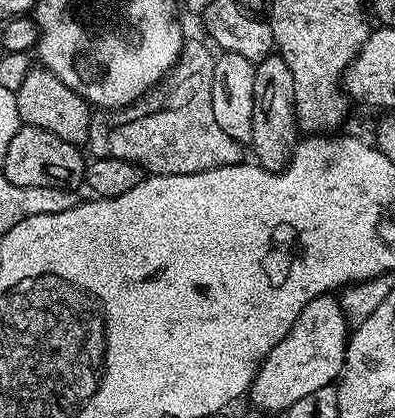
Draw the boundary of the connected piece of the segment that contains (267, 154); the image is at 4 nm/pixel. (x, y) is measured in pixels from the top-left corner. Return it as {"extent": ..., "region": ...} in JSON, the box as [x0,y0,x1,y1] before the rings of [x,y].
{"extent":[249,54,299,172],"region":[[[270,54],[266,60],[256,61],[255,64],[255,110],[251,114],[251,138],[249,139],[251,149],[253,148],[252,159],[269,172],[279,172],[286,164],[289,163],[289,159],[293,157],[293,149],[296,148],[298,139],[299,125],[297,123],[297,111],[295,110],[295,78],[291,78],[291,69],[287,67],[287,62],[283,62],[283,58],[281,56]]]}

